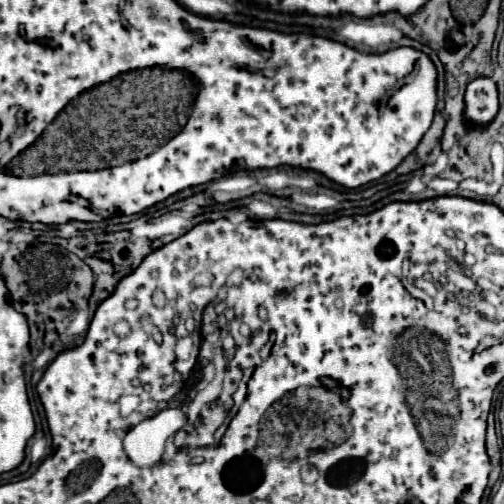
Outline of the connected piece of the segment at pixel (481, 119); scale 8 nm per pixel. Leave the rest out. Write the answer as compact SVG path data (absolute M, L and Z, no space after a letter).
M477 78L467 86L463 116L475 126L487 126L499 110L497 86L491 78Z

